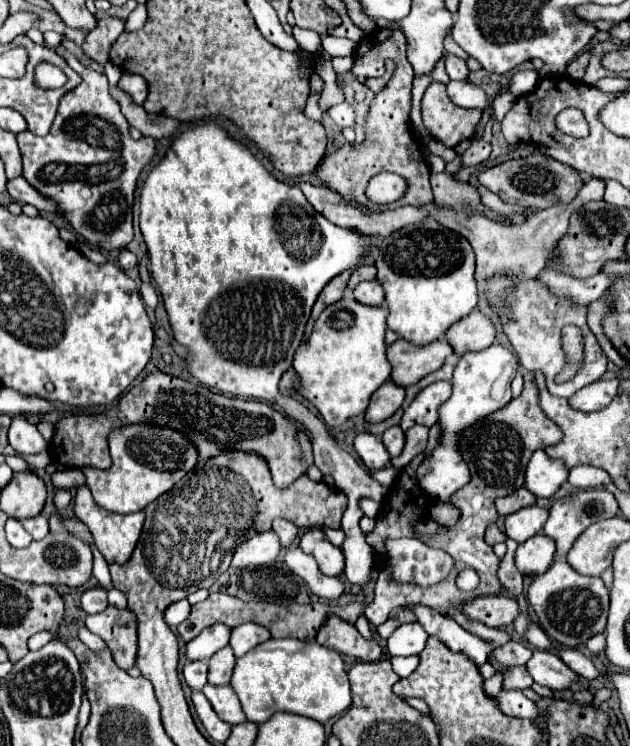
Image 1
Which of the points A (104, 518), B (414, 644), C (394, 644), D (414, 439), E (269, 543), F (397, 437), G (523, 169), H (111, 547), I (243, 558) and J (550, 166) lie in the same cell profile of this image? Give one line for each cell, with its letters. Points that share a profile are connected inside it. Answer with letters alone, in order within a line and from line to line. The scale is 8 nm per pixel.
A H
B C
D
E I
F
G J

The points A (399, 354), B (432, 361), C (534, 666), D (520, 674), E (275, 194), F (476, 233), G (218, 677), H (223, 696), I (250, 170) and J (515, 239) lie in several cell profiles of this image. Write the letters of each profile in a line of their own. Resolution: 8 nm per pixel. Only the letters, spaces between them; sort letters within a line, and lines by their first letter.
A B
C
D
E I
F J
G
H

